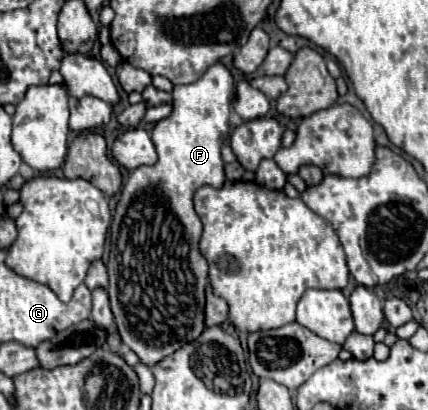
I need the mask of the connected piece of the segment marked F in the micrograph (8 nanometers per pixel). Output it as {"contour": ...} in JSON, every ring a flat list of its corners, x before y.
{"contour":[[220,62,210,66,196,82,176,86,172,90,174,110,152,130,152,142,158,152,158,162,154,166,140,166,130,174,112,218,110,260,106,264,110,276,110,308,114,312,122,344,126,344,148,368,158,364,158,360,174,354,184,344,194,342,206,328,204,288,208,282,208,264,198,250,202,224,194,212,192,198,200,186,222,188,222,184,226,182,220,148,230,134,228,116,232,92,232,76]]}

